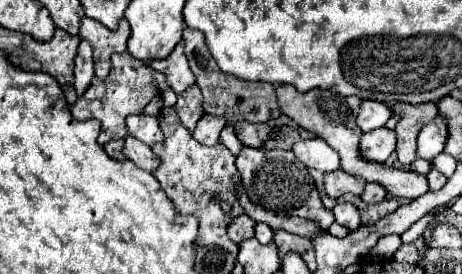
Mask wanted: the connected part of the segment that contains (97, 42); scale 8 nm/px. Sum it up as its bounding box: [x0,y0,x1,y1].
[79,18,129,80]

